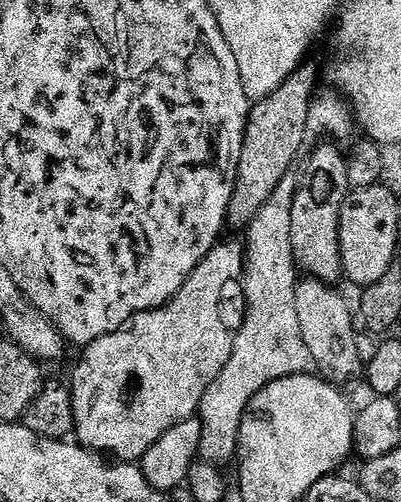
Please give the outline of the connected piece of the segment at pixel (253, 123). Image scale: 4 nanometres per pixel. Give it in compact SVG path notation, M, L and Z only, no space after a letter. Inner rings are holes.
M303 63L295 73L285 79L282 88L275 93L254 102L250 106L248 115L247 130L244 132L244 143L241 147L241 159L237 167L235 190L232 199L235 205L229 203L226 224L232 229L246 230L248 225L254 219L254 216L261 211L266 201L274 193L274 189L287 172L293 169L294 161L298 159L299 152L304 152L304 141L306 139L306 119L309 118L309 107L312 98L317 92L315 86L315 69L310 63Z

